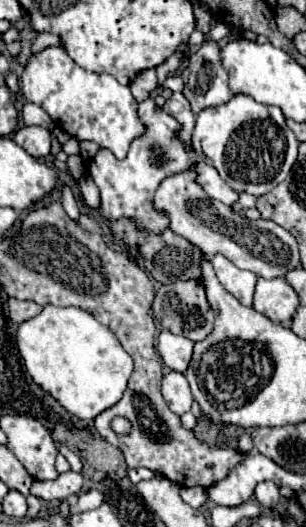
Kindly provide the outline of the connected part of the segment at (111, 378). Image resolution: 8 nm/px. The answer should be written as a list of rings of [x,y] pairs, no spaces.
[[[45,306],[41,314],[25,320],[17,330],[17,348],[25,362],[27,372],[45,392],[49,392],[67,412],[79,416],[81,420],[93,420],[103,410],[117,404],[127,388],[127,380],[133,372],[133,360],[123,350],[117,336],[97,322],[89,312],[75,306]]]

